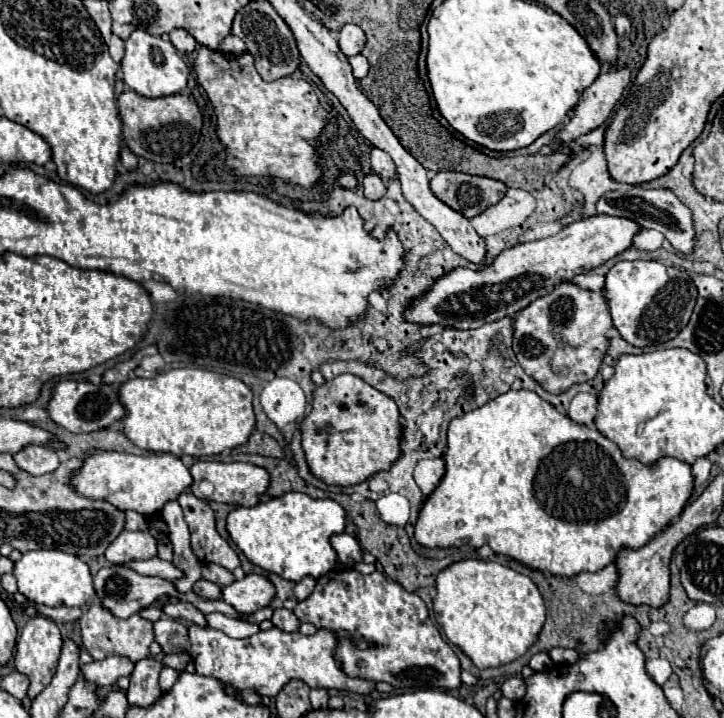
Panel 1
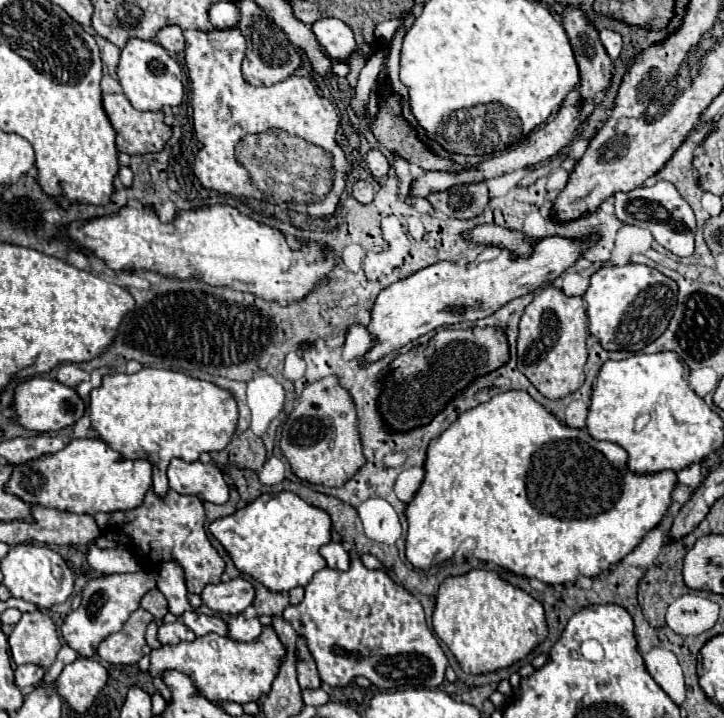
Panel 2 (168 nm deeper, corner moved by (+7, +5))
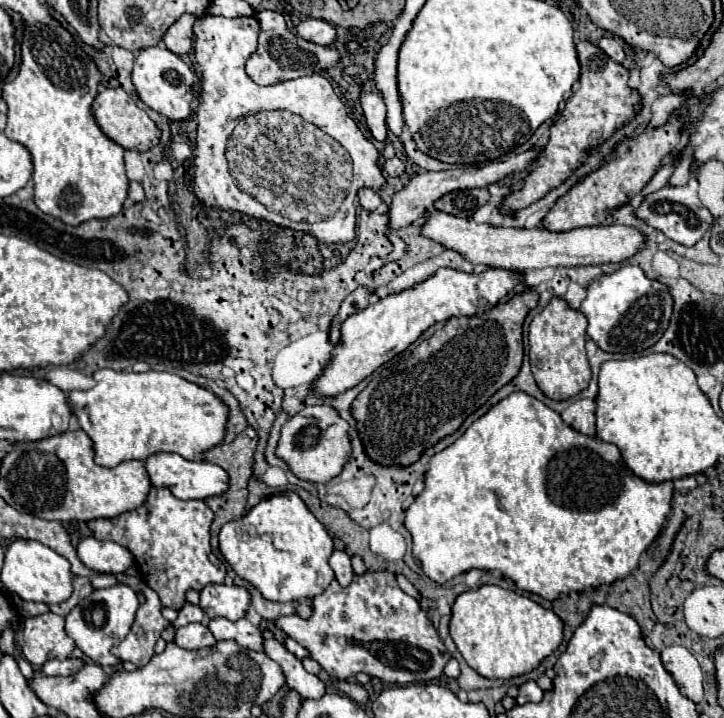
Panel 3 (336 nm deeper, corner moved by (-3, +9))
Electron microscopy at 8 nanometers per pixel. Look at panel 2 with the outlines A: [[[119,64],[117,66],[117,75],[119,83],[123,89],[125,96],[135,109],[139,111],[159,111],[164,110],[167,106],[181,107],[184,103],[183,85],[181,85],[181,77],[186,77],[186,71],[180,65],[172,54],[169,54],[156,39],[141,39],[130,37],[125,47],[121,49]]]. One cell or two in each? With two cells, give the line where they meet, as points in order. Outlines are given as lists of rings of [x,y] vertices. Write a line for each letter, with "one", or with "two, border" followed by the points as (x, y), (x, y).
A: one

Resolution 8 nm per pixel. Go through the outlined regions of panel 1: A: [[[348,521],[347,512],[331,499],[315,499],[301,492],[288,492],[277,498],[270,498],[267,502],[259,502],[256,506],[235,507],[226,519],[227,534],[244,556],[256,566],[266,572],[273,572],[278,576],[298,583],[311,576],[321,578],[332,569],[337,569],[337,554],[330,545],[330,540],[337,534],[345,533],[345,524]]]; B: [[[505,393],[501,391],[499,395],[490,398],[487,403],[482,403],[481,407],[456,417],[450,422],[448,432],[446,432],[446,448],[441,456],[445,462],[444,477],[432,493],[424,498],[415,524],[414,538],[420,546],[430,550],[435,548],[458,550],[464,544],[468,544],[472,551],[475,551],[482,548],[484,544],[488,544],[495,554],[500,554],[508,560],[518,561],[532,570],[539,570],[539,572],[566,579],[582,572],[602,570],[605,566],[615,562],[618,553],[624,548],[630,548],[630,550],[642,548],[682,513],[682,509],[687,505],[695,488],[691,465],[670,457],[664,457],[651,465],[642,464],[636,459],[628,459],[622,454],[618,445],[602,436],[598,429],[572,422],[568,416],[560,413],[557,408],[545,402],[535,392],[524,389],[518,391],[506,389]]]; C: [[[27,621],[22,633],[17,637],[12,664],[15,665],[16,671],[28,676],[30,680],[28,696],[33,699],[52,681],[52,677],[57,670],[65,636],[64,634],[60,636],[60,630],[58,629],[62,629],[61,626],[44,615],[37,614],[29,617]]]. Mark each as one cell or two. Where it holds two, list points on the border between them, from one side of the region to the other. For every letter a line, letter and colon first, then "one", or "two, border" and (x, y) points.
A: one
B: one
C: one

